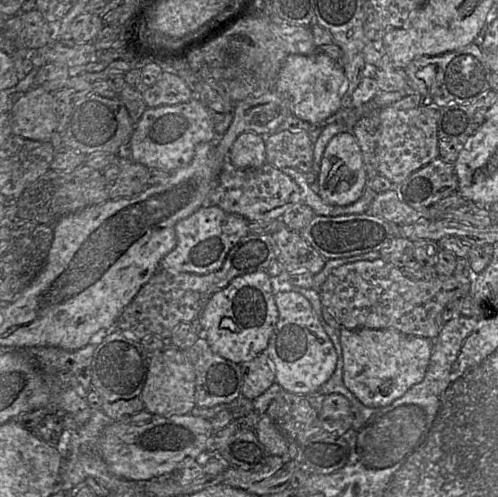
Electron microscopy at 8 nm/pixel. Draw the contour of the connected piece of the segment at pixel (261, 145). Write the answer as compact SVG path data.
M245 132L237 137L228 154L228 163L237 169L257 169L266 162L265 137Z

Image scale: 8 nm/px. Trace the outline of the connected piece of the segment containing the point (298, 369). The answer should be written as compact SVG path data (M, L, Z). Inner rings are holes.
M288 291L276 293L274 299L278 309L278 320L266 354L275 371L275 382L282 390L293 394L312 394L328 381L335 370L335 347L305 296Z

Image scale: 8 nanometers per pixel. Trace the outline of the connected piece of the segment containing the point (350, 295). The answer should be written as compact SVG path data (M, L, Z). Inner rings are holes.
M383 259L361 260L332 270L319 295L322 306L336 316L344 328L395 328L406 335L435 340L443 327L445 306L453 298L472 296L472 283L473 279L454 275L414 281L402 269Z

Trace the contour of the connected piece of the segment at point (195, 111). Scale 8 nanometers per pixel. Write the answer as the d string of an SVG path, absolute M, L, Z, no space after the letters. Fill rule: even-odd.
M197 98L186 103L147 108L135 124L128 144L128 156L148 169L174 172L194 158L196 146L216 141L212 112Z

